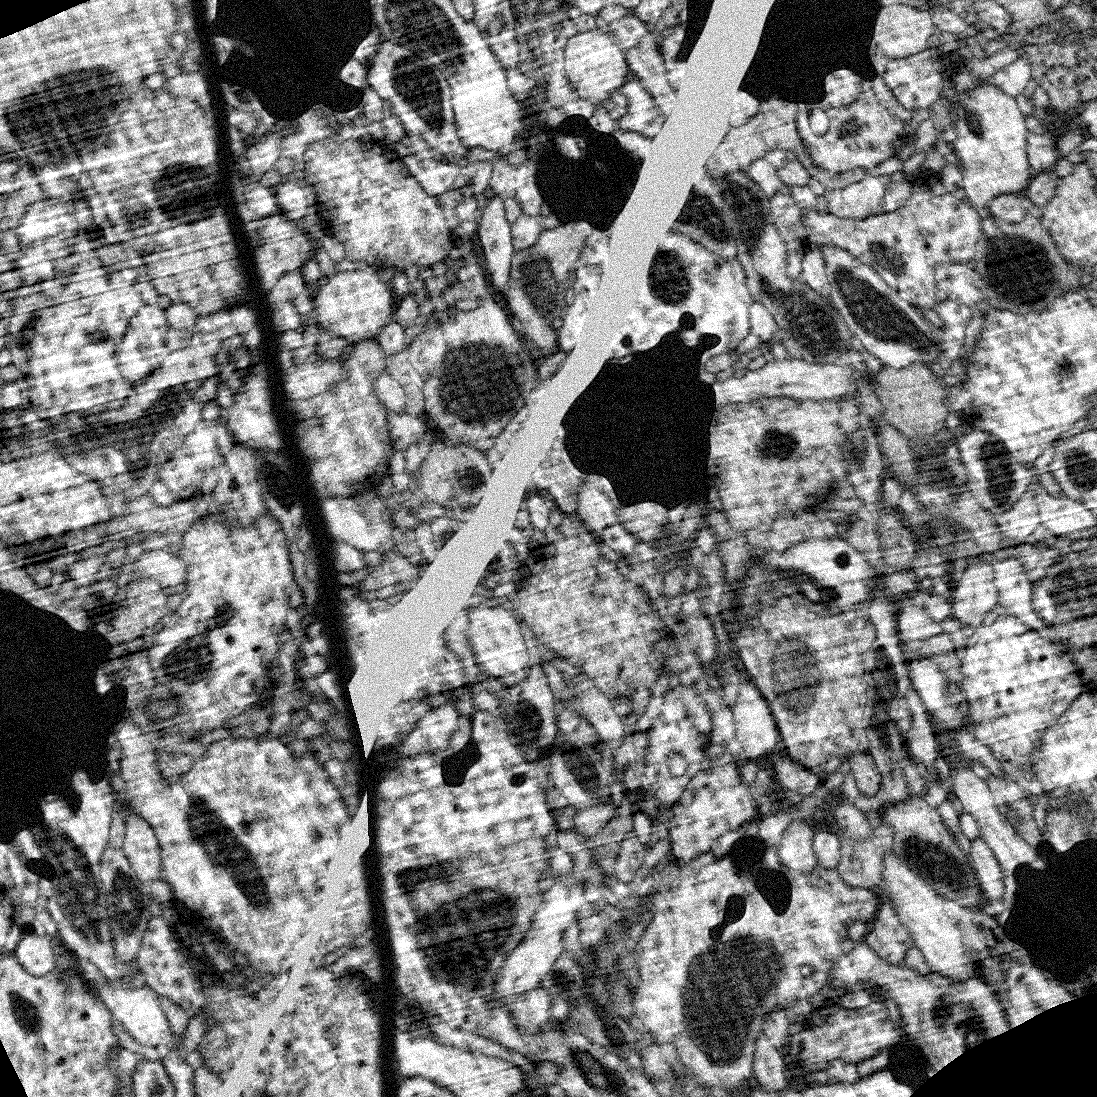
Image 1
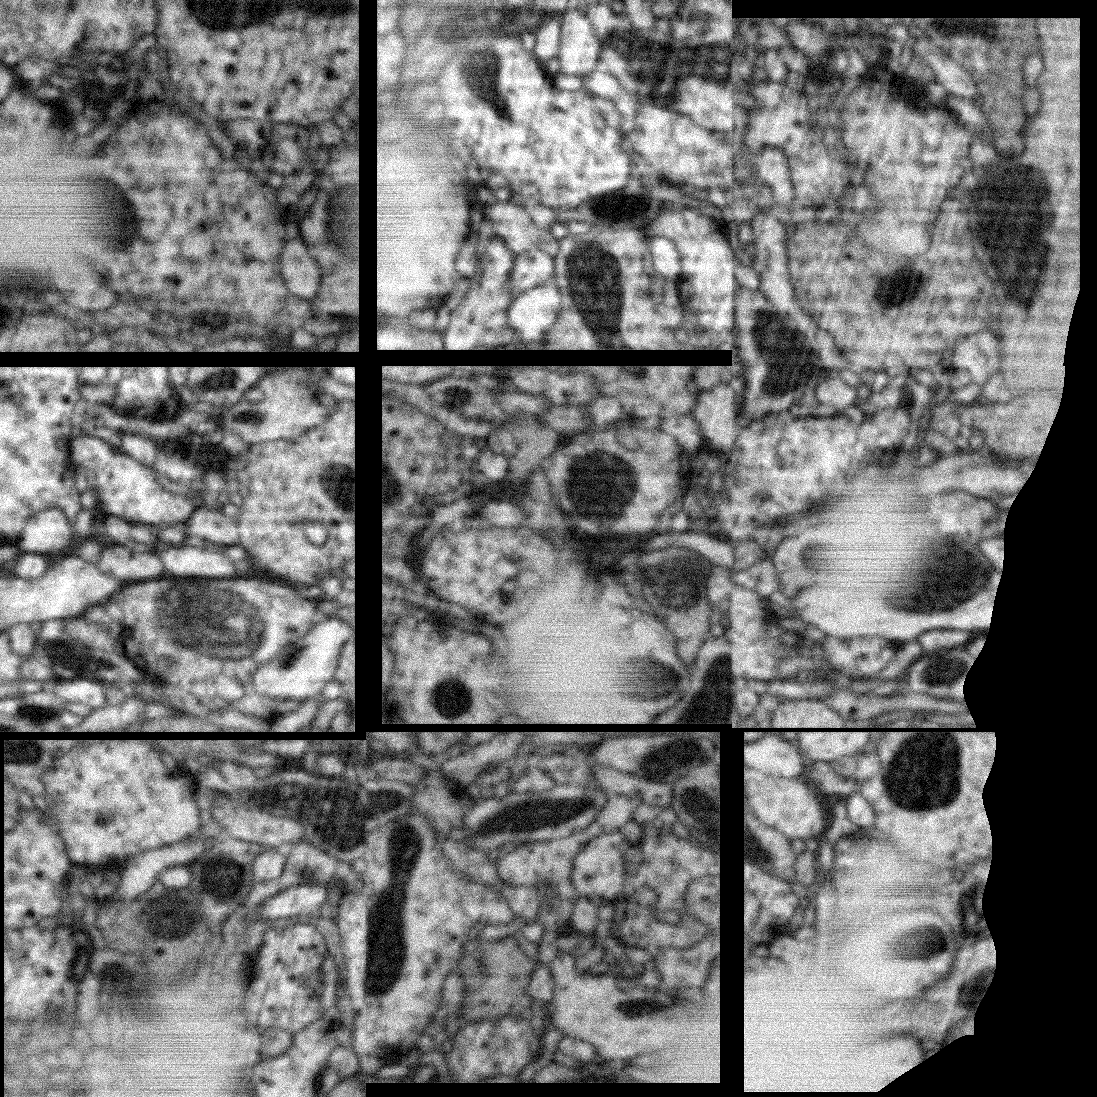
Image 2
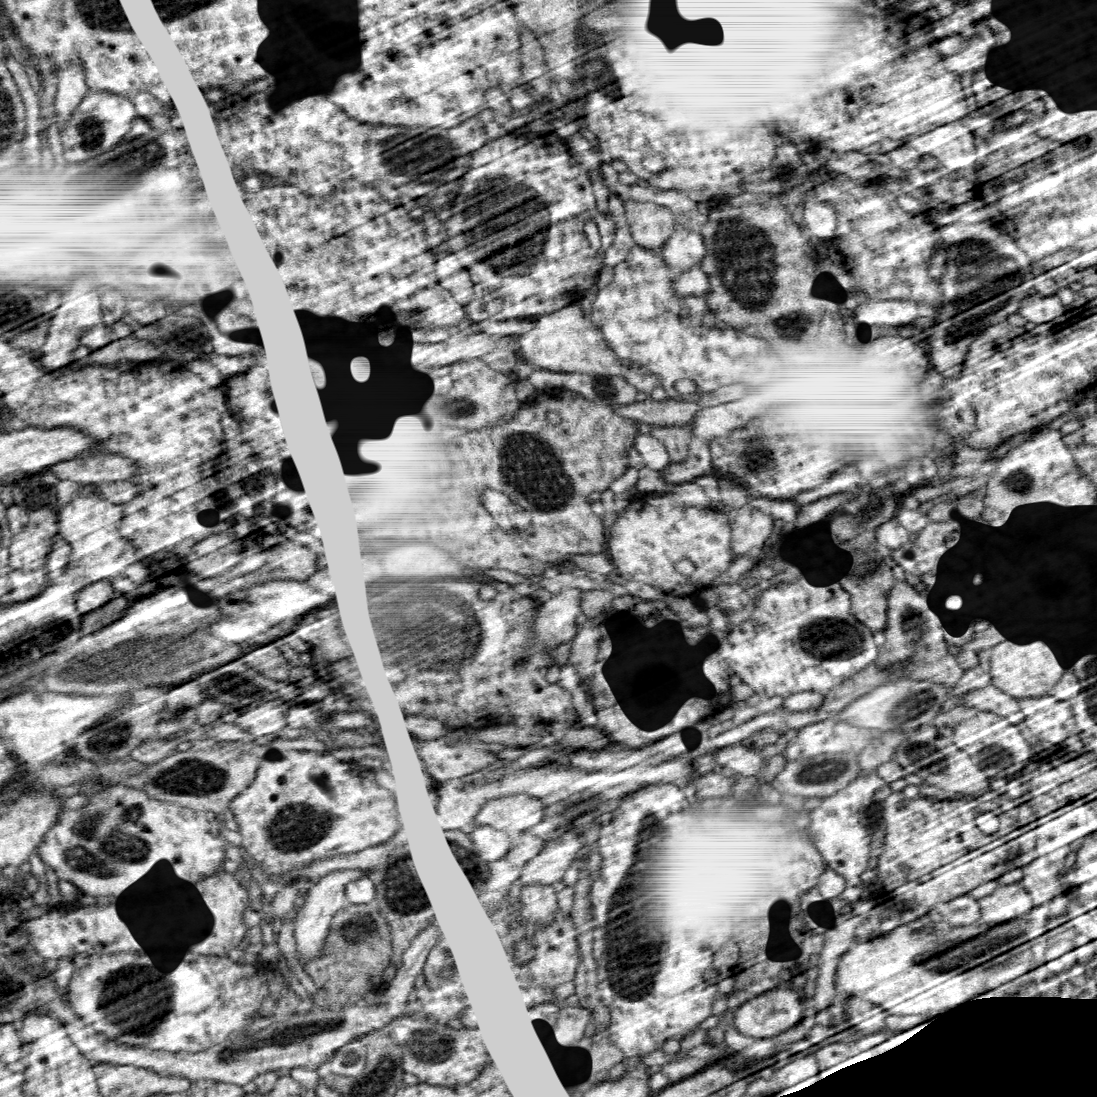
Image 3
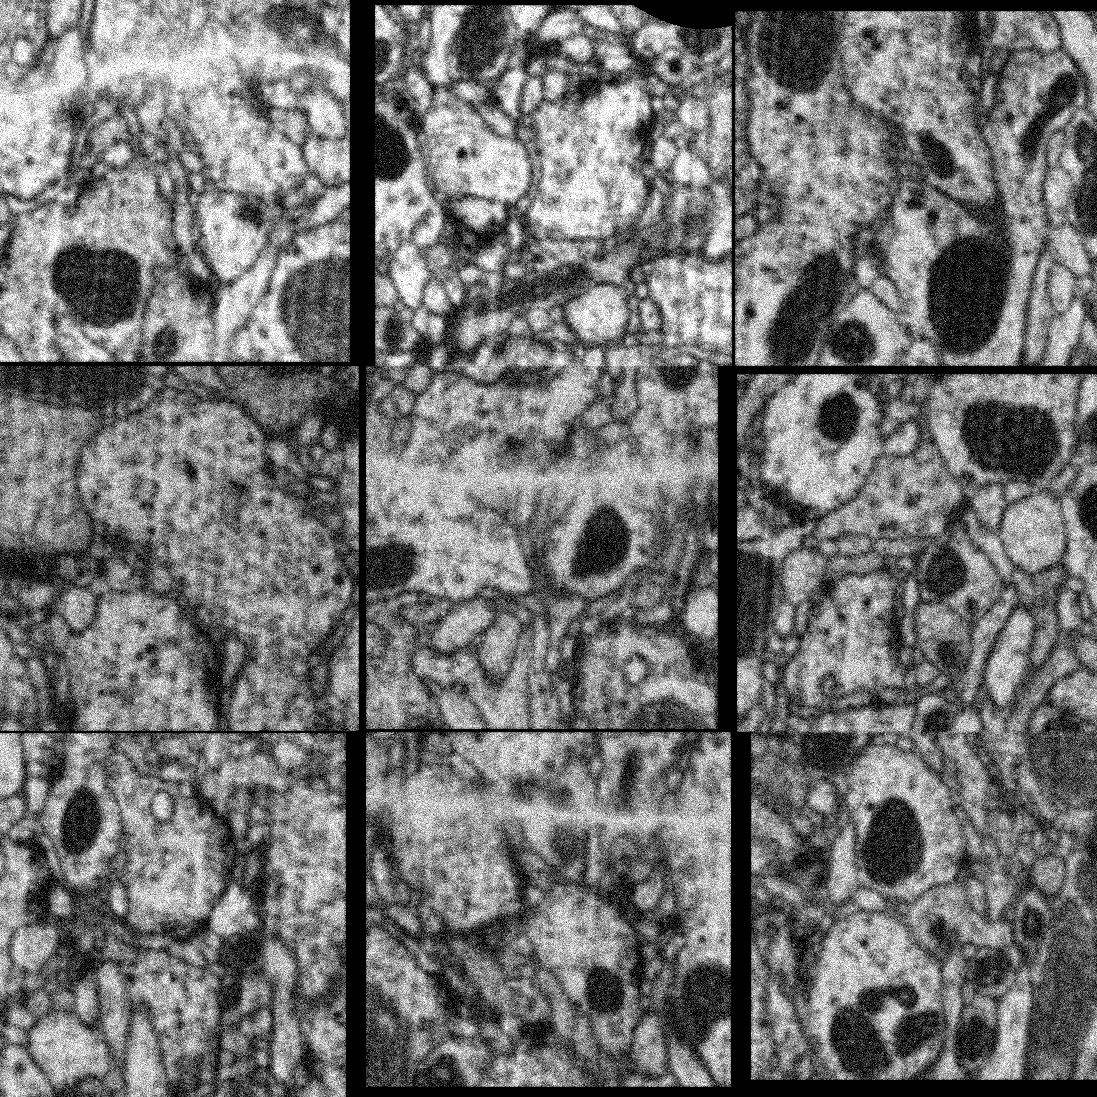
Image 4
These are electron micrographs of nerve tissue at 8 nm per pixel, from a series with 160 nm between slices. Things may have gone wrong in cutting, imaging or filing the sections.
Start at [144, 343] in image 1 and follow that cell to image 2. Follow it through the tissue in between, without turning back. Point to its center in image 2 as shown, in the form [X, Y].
[772, 167]

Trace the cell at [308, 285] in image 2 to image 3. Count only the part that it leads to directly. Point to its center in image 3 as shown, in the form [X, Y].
[450, 275]

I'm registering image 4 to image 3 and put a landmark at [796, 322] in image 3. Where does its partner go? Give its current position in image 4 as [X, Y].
[259, 20]

